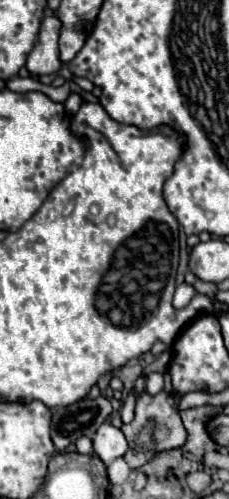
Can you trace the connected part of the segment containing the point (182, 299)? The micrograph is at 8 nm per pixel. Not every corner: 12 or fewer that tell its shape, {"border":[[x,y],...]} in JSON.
{"border":[[181,284],[175,291],[173,306],[185,308],[197,292]]}

